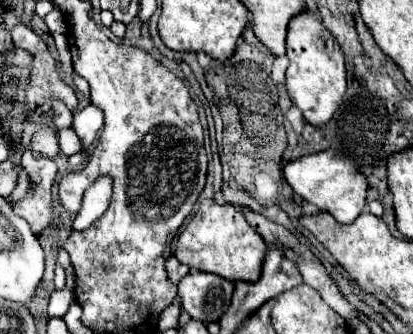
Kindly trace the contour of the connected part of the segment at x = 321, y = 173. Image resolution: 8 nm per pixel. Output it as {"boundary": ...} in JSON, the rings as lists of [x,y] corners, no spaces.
{"boundary":[[[328,148],[318,154],[296,158],[288,162],[282,168],[282,172],[284,172],[284,180],[292,186],[292,190],[300,198],[316,204],[322,212],[330,212],[338,222],[354,222],[360,216],[362,208],[366,206],[368,180],[342,152]]]}

